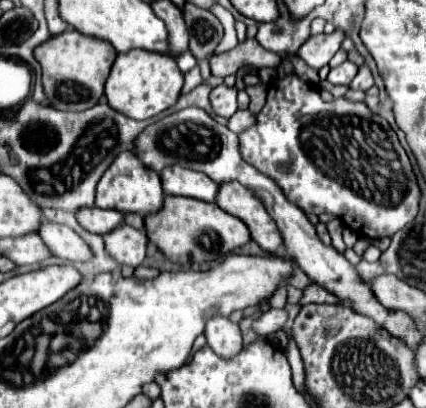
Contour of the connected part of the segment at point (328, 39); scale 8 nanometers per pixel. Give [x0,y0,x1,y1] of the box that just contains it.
[299,30,343,70]

